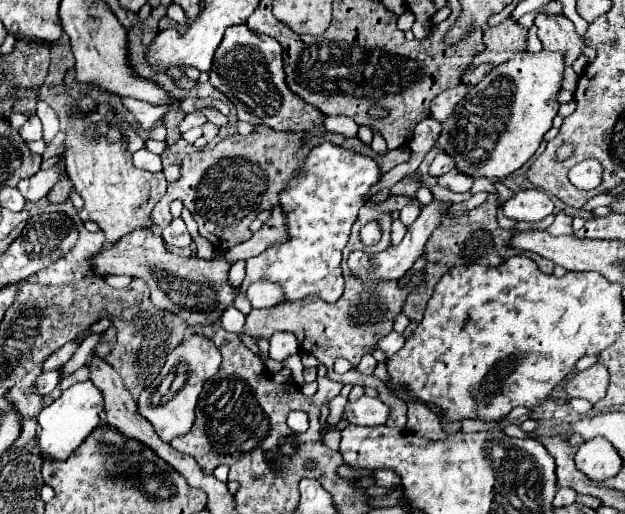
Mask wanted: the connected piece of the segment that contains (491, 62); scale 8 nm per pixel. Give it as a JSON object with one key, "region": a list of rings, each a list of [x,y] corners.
{"region":[[[505,20],[499,26],[485,30],[485,52],[479,52],[479,56],[473,58],[473,62],[465,68],[461,82],[465,86],[475,86],[487,72],[507,62],[513,54],[525,52],[527,32],[529,30],[523,28],[517,20]]]}

